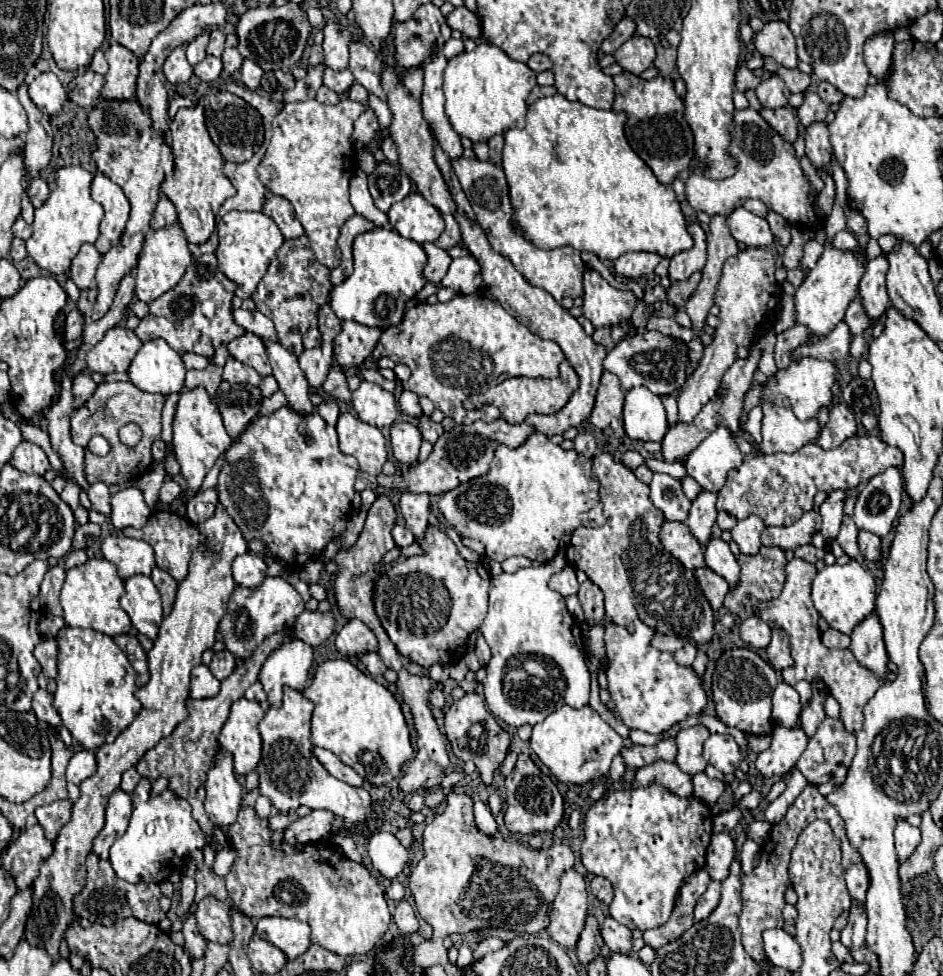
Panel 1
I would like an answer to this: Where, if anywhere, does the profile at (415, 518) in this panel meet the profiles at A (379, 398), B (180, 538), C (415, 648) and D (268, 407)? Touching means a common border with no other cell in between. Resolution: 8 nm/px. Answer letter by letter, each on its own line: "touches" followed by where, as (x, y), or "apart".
A: apart
B: apart
C: touches (424, 531)
D: apart

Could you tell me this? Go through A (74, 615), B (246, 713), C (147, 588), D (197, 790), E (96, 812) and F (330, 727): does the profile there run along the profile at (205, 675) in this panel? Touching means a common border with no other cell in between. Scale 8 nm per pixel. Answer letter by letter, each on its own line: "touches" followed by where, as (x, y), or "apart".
A: apart
B: apart
C: apart
D: touches (209, 696)
E: touches (189, 678)
F: apart

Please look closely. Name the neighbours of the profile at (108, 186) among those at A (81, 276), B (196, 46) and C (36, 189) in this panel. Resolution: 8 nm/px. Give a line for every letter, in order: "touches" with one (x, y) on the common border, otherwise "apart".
A: touches (97, 250)
B: apart
C: apart

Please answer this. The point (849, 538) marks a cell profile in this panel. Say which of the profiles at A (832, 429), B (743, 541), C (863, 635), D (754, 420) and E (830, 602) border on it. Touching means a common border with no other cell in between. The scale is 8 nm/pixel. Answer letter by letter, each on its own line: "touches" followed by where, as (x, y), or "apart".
A: apart
B: apart
C: apart
D: apart
E: touches (858, 561)

